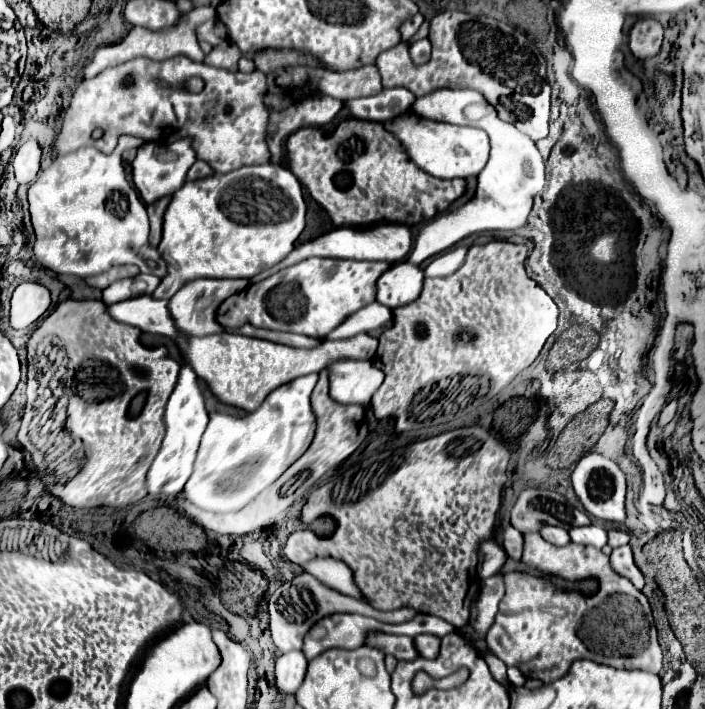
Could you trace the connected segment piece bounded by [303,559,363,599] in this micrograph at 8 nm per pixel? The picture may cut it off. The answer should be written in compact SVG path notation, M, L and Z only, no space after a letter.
M313 559L303 565L303 571L317 575L317 579L321 579L321 583L329 583L329 587L333 587L335 591L363 599L361 593L357 593L357 589L355 589L351 569L347 569L347 565L343 565L337 559Z

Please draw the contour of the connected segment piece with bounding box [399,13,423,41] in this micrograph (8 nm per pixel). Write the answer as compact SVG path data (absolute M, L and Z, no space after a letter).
M417 13L417 15L413 15L411 19L403 21L401 27L399 27L399 31L401 31L401 39L403 39L403 41L409 41L409 39L417 33L417 29L421 27L421 23L423 23L423 15L421 15L421 13Z

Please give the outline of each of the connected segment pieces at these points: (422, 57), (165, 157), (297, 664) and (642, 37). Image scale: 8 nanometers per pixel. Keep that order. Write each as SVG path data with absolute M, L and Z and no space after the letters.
M419 39L419 41L411 43L409 51L411 51L413 63L415 63L415 65L423 65L423 63L427 63L429 57L431 57L431 43L429 43L429 39Z
M179 139L175 143L169 145L157 145L157 143L145 143L139 147L139 153L133 161L133 183L137 187L137 191L141 193L141 199L151 205L171 193L175 193L177 189L183 187L185 183L185 175L189 171L189 167L195 163L195 153L191 149L191 141L189 139Z
M289 651L275 659L275 685L277 689L299 689L307 671L303 651Z
M653 17L639 19L629 31L629 47L637 59L647 59L659 53L663 41L663 27Z

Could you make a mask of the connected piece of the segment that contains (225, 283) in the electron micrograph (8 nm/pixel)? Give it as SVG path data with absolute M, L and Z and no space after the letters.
M202 278L187 283L169 299L169 311L171 317L175 319L175 325L187 333L187 335L211 335L211 333L221 333L221 325L215 321L215 311L217 307L231 297L233 293L243 291L249 285L249 279L208 279Z

